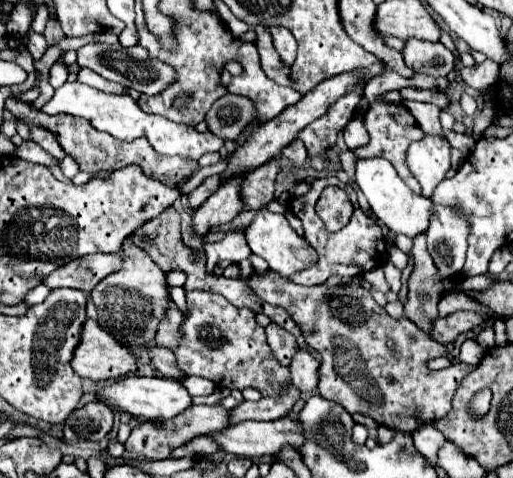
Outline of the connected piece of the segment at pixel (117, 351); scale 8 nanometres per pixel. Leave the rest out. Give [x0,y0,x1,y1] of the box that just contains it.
[70,319,136,381]

